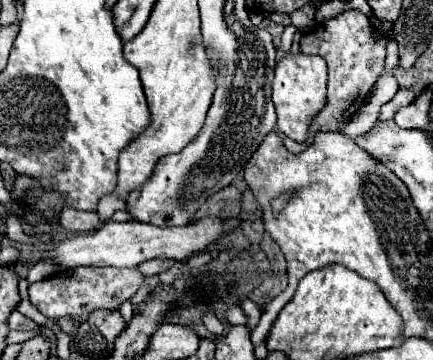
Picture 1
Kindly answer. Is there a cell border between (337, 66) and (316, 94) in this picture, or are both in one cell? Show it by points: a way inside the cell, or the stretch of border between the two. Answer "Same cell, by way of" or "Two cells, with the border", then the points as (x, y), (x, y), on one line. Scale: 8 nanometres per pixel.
Two cells, with the border (281, 134), (296, 142), (305, 142), (311, 121), (322, 110), (326, 101), (328, 83), (328, 65), (326, 60), (322, 56), (301, 51)

